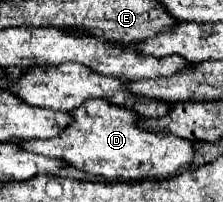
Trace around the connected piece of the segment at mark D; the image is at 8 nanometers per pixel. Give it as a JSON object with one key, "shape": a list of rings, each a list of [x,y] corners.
{"shape":[[[104,98],[88,100],[86,106],[74,110],[74,122],[56,138],[50,140],[28,140],[20,142],[26,150],[48,158],[60,158],[82,172],[104,176],[106,180],[146,180],[146,178],[168,178],[188,168],[196,154],[196,142],[182,142],[174,136],[158,136],[138,126],[142,116],[134,110],[122,110]]]}

